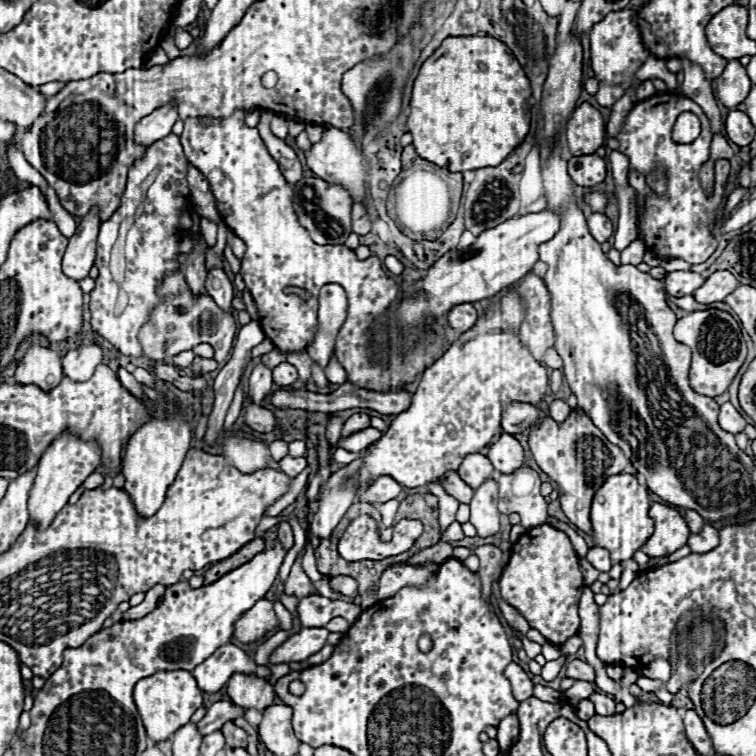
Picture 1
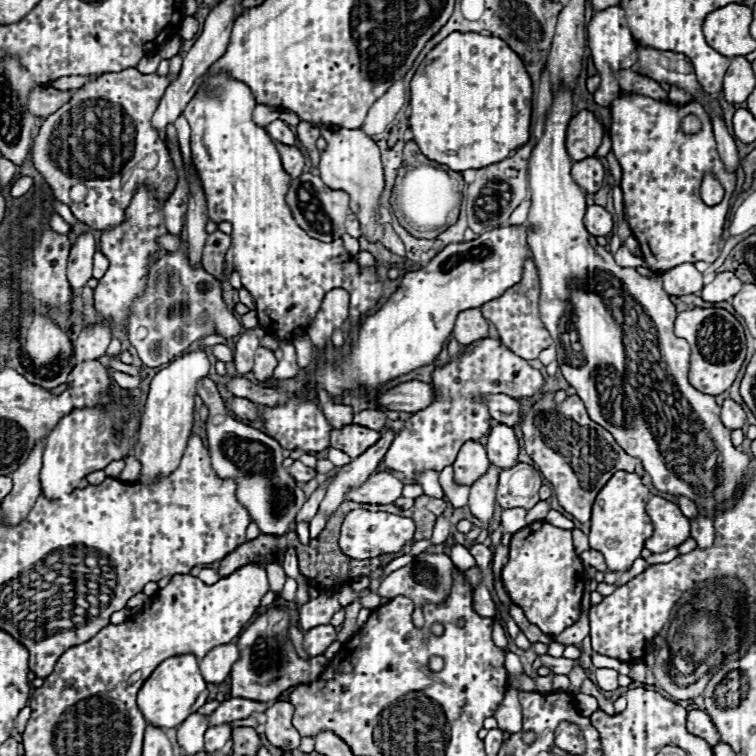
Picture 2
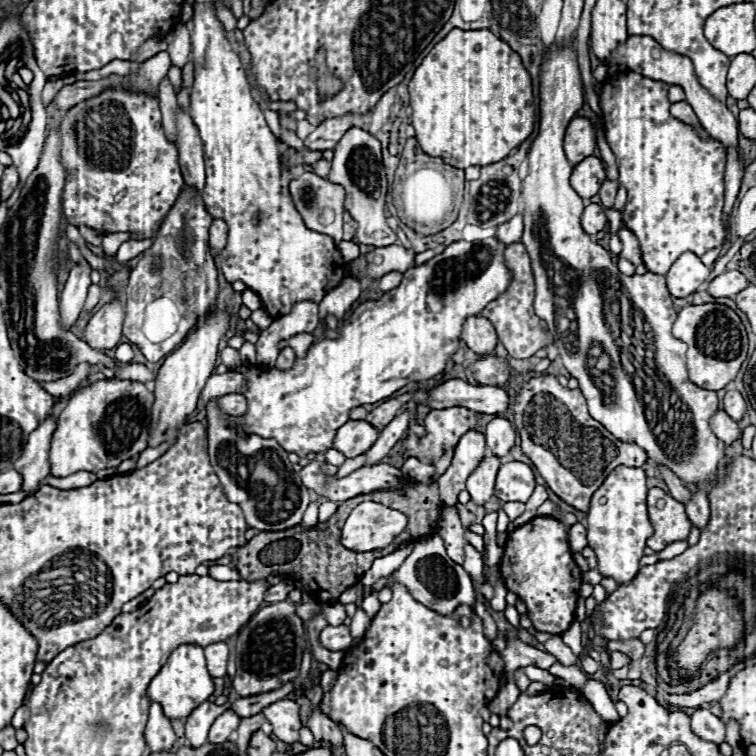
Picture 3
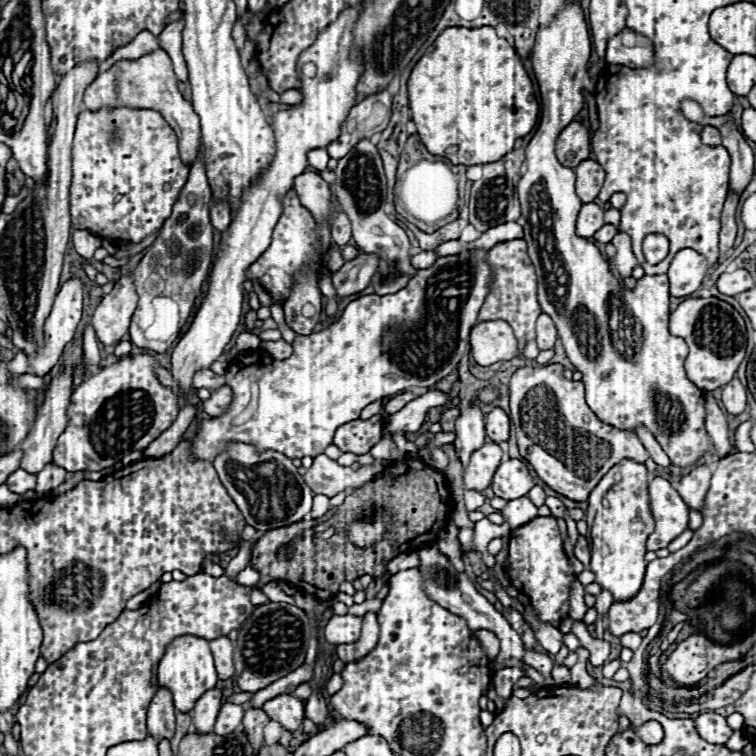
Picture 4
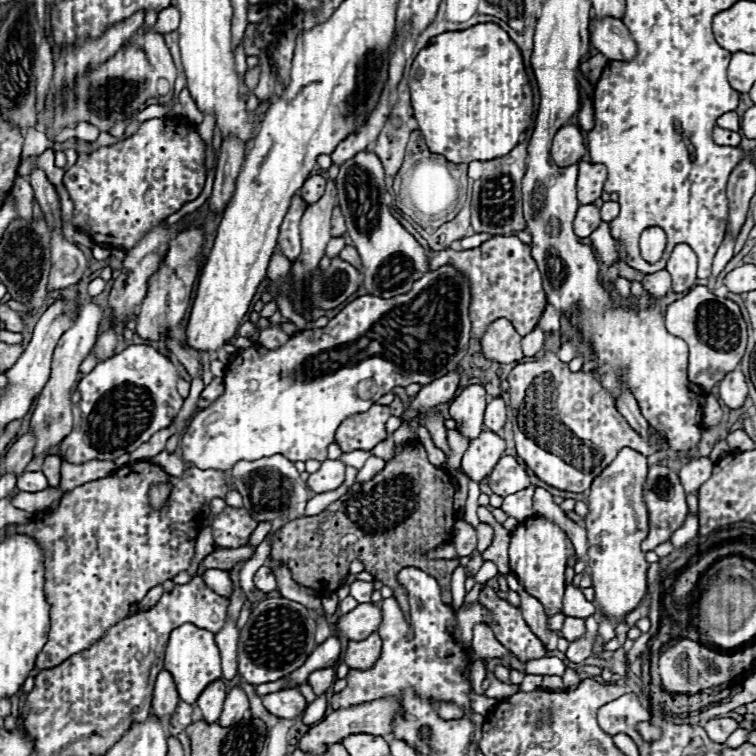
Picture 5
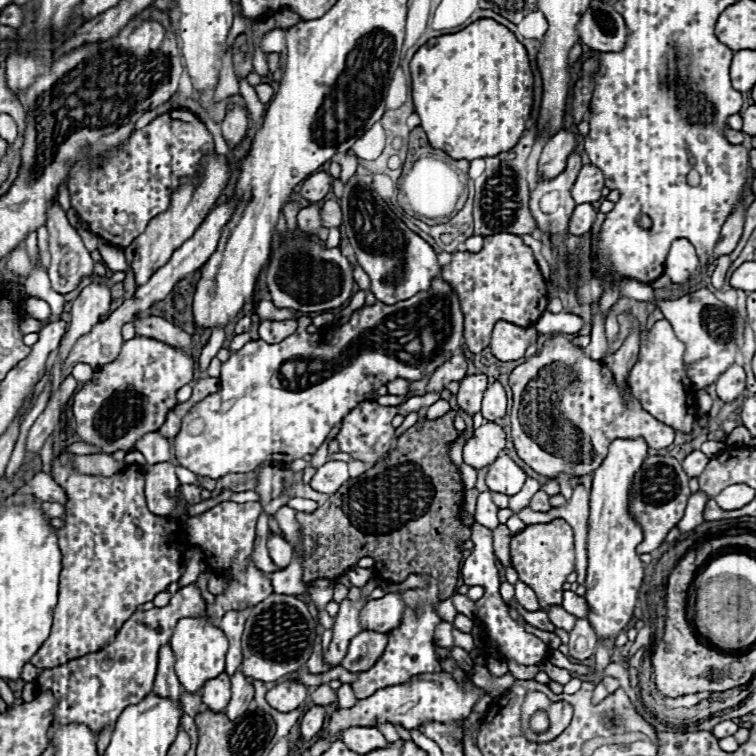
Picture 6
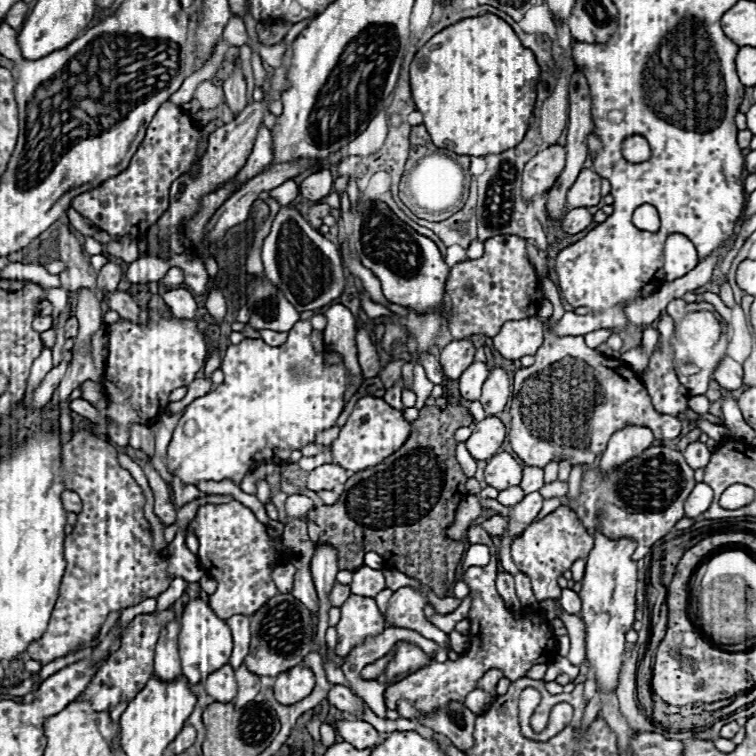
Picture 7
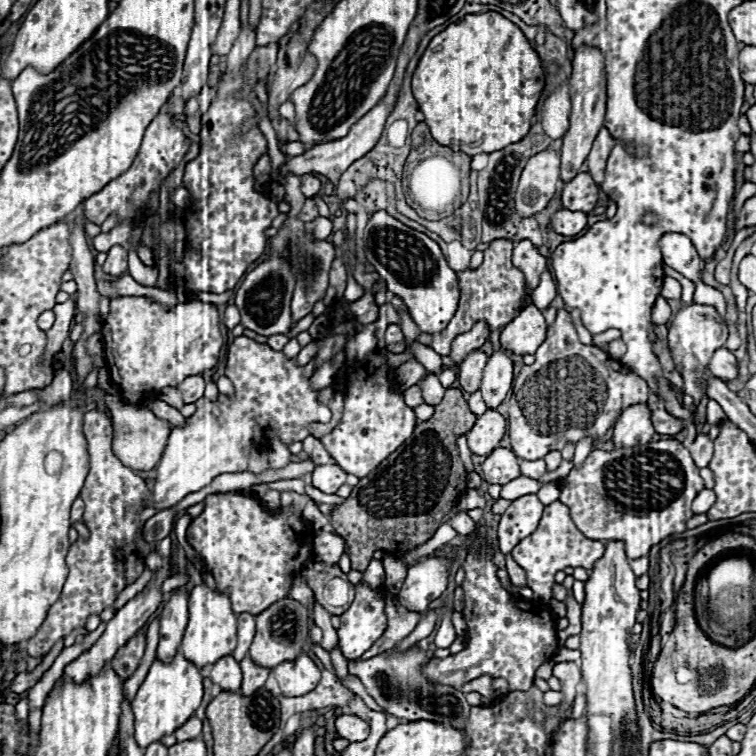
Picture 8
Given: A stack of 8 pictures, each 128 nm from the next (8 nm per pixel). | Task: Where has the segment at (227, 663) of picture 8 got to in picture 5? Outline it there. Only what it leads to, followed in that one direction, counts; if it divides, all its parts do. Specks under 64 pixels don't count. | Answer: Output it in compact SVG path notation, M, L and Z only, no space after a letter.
M216 680L204 688L204 692L198 696L196 704L200 706L206 722L218 722L222 714L222 702L226 698L226 684L222 680Z

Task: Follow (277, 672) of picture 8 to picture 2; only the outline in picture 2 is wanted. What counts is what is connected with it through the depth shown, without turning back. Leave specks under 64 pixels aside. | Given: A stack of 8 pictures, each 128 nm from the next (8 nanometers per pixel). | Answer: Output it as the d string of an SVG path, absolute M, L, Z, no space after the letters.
M276 702L266 710L266 738L270 744L282 748L284 752L298 748L300 744L300 734L294 730L292 726L292 714L294 714L294 706L290 706L290 702Z

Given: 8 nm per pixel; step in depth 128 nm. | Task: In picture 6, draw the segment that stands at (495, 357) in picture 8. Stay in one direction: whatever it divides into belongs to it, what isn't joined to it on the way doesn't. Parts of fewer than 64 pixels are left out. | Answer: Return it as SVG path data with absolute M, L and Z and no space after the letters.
M500 382L488 384L482 400L482 416L488 422L496 422L506 414L506 392Z

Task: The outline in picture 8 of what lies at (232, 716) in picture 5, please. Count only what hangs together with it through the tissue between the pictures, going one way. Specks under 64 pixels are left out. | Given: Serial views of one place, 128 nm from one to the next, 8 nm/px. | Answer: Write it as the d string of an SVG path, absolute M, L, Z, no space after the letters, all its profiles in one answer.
M246 656L246 658L240 662L240 666L242 666L242 672L244 672L244 680L242 680L240 692L242 692L244 696L250 696L250 694L254 694L258 688L264 686L264 682L266 682L266 678L268 678L268 674L270 674L270 668L264 668L264 666L254 664L254 660L252 660L250 656Z

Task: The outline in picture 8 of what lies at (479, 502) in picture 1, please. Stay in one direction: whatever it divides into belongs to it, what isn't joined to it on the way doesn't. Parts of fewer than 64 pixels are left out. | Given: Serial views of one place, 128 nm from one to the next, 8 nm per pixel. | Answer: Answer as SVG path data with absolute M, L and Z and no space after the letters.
M488 408L482 416L478 416L474 428L466 434L466 438L468 438L470 450L478 456L484 456L484 454L490 454L494 448L498 448L504 434L506 434L504 416Z

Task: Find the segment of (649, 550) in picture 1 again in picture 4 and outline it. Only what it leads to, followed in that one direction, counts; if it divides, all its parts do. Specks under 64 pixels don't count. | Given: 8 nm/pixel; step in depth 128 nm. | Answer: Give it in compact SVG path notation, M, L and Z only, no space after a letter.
M656 476L650 482L650 508L656 526L646 548L660 550L688 528L688 506L666 478Z

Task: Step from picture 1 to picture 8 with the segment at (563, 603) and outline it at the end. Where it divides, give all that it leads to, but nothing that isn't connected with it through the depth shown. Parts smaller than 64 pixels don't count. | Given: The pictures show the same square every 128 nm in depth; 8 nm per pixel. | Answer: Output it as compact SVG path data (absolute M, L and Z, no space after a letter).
M552 502L544 508L544 516L542 516L542 524L538 524L536 532L530 534L528 538L524 538L514 550L512 556L514 560L524 568L524 572L528 572L528 586L532 588L534 596L538 600L542 600L544 604L550 602L552 596L552 584L554 584L554 574L558 570L564 570L568 566L572 568L586 568L592 570L594 562L604 554L606 546L600 540L590 540L586 538L572 522L570 518L570 510L562 504L562 502Z

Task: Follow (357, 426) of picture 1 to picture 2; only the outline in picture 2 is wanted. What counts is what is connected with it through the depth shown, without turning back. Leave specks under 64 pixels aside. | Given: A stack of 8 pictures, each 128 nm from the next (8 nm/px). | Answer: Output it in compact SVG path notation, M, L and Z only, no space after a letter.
M374 408L374 410L362 410L354 416L354 424L360 424L360 426L366 426L366 428L372 428L372 430L378 430L382 432L384 430L384 424L388 422L388 416L386 416L386 410L380 410L380 408Z

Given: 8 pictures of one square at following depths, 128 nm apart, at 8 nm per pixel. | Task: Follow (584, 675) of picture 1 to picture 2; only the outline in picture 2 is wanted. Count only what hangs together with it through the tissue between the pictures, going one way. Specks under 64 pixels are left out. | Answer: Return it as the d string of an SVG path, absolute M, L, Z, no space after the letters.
M542 654L542 666L550 668L554 674L568 674L574 664L580 664L580 660L568 660L568 658L554 658L548 654Z

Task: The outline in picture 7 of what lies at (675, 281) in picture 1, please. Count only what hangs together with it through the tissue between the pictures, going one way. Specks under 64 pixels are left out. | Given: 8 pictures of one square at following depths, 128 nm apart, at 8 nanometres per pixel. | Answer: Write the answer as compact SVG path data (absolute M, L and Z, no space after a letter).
M670 234L664 242L664 272L666 280L672 282L698 264L696 248L684 234Z

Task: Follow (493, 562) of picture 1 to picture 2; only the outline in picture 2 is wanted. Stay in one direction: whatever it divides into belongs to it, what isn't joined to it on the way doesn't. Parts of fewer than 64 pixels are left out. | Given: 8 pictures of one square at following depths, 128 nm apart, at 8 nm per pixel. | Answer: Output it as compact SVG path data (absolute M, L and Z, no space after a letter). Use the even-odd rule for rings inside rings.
M474 544L474 546L470 548L470 552L472 552L472 556L476 558L476 564L480 566L480 570L484 572L486 566L492 562L492 550L490 550L488 546L484 546L484 544ZM480 584L480 586L474 590L474 610L476 610L480 616L494 616L494 614L496 614L496 606L494 606L492 596L490 596L490 592L486 590L484 584Z

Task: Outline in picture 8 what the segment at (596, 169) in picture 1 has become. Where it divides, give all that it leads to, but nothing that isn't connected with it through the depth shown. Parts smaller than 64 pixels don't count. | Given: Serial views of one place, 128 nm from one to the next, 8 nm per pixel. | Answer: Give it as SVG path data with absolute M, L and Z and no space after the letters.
M580 172L570 182L566 182L562 190L562 206L566 210L582 210L590 214L598 202L598 184L590 178L590 174Z

